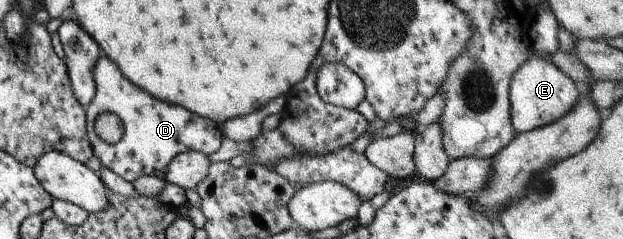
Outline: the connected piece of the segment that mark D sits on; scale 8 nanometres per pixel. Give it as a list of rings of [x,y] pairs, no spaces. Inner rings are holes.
[[[101,55],[93,67],[95,92],[84,107],[87,141],[92,146],[94,163],[112,170],[124,181],[131,182],[140,176],[163,175],[170,160],[188,150],[205,156],[214,153],[222,143],[220,125],[211,119],[200,117],[187,109],[169,104],[134,85],[121,74],[119,67],[111,59]],[[102,112],[114,113],[123,125],[121,139],[115,144],[104,143],[94,133],[95,117]]]

